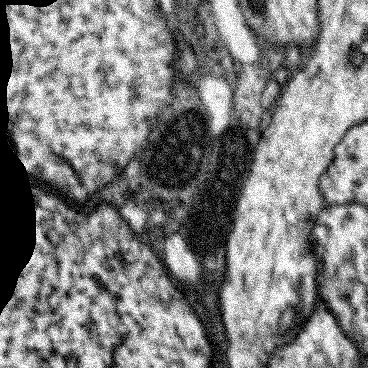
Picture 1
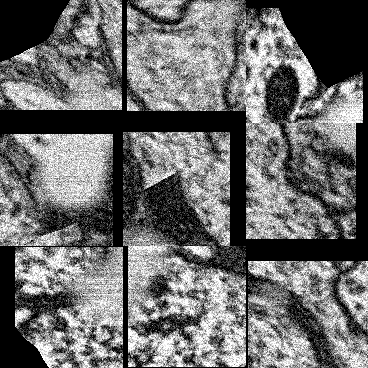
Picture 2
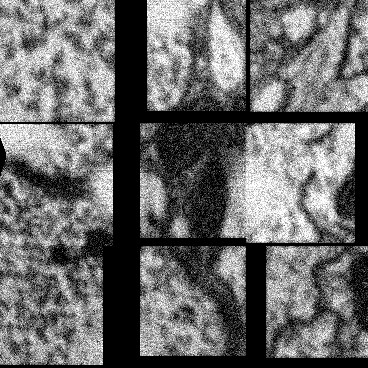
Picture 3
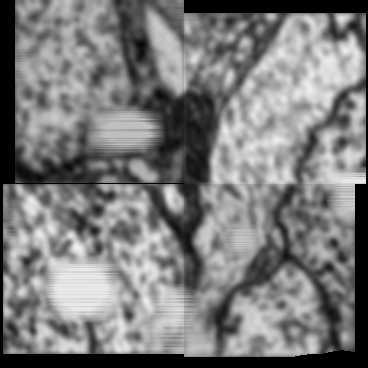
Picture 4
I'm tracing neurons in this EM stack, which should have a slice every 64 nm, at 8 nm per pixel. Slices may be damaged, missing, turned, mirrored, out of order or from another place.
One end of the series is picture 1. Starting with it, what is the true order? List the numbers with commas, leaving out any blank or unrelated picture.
1, 4, 2, 3

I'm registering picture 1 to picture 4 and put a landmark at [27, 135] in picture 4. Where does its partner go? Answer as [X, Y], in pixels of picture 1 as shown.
[66, 162]

